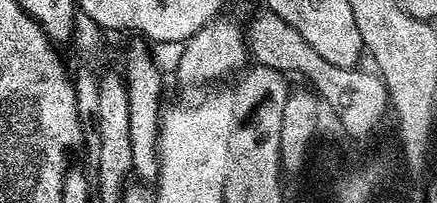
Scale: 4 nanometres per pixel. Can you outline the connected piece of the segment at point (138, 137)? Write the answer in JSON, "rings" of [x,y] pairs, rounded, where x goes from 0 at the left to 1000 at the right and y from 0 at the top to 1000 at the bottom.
{"rings":[[[311,192],[286,261],[281,384],[291,458],[291,606],[300,675],[300,803],[304,852],[323,867],[325,897],[357,897],[359,882],[359,650],[368,621],[368,360],[350,325],[350,281],[341,266],[343,227],[330,197]]]}

